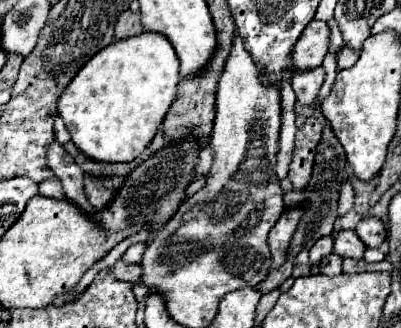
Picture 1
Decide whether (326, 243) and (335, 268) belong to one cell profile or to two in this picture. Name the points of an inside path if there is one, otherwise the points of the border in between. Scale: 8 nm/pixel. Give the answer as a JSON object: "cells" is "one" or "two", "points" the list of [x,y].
{"cells":"two","points":[[314,269],[317,264],[320,264],[320,261],[325,256],[328,256],[329,254],[333,253]]}

